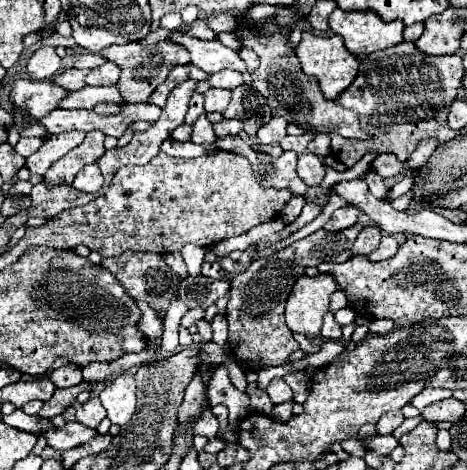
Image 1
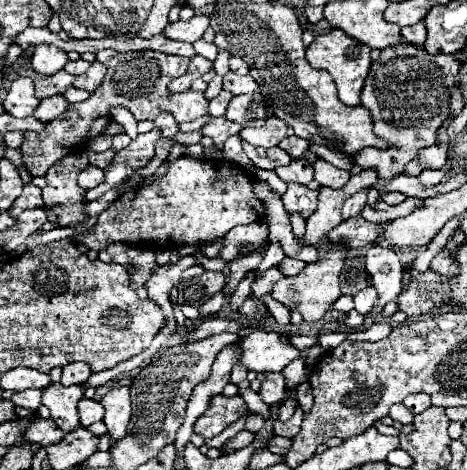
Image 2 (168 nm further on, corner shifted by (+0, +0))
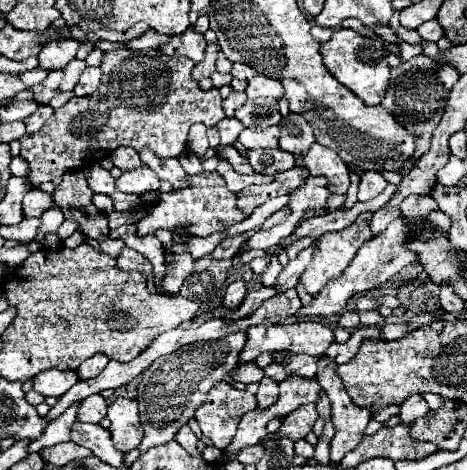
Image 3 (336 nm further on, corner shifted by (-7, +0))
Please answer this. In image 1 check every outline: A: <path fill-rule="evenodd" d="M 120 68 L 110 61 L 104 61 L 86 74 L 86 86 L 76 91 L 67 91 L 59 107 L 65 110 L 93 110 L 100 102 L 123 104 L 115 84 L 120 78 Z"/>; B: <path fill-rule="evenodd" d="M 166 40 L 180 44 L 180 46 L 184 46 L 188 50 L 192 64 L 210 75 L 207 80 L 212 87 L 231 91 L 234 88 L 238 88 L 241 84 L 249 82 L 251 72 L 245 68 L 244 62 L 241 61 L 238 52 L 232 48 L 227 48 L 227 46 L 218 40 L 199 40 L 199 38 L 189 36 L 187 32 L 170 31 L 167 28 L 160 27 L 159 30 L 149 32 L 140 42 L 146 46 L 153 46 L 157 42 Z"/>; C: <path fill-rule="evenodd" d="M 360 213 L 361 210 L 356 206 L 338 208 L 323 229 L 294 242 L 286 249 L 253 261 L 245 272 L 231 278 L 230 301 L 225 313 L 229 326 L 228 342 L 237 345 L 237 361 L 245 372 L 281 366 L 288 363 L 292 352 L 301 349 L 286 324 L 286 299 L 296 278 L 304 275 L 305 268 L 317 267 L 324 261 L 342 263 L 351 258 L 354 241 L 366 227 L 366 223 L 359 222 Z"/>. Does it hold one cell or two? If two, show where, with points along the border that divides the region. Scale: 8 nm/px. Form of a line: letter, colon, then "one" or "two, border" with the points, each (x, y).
A: two, border (86, 85), (100, 86), (114, 85)
B: two, border (210, 75), (220, 69), (228, 68), (236, 69), (248, 78)
C: two, border (358, 221), (344, 229), (323, 229)

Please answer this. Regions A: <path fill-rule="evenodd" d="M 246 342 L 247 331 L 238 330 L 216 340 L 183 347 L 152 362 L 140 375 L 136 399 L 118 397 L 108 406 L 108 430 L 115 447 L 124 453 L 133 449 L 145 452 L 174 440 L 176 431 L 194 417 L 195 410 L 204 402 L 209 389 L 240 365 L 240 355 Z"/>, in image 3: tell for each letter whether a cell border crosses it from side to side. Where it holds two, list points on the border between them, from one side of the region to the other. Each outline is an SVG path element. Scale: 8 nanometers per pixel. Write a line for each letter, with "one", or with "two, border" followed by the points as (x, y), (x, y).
A: two, border (136, 399), (139, 421), (143, 431), (138, 448)

